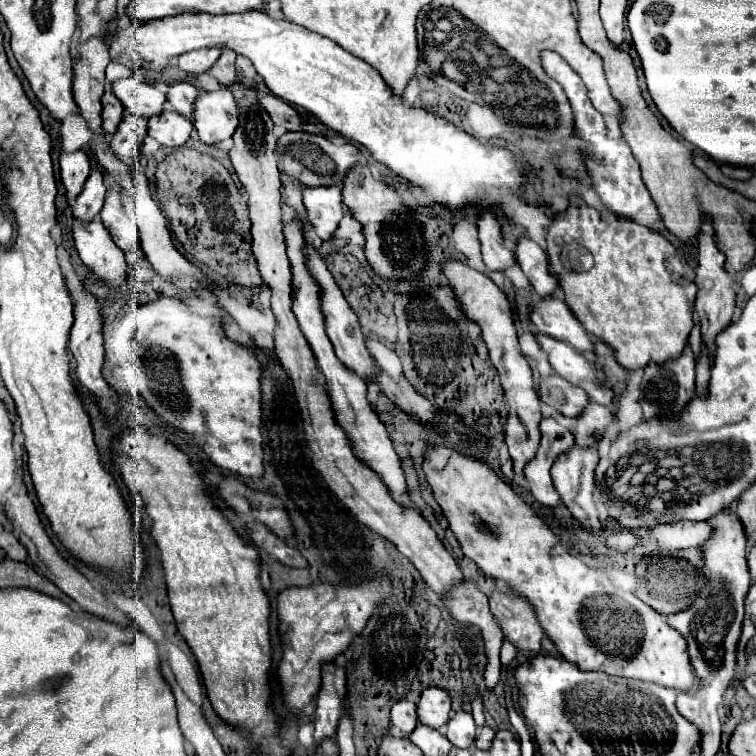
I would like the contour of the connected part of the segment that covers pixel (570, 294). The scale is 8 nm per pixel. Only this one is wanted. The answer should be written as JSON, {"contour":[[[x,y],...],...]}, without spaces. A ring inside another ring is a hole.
{"contour":[[[571,195],[567,209],[557,213],[553,223],[549,225],[545,241],[551,273],[559,279],[559,289],[563,291],[567,305],[587,329],[587,333],[599,337],[615,349],[617,361],[623,367],[639,369],[645,367],[649,361],[663,363],[665,359],[677,357],[683,351],[693,327],[693,303],[697,293],[697,285],[693,283],[695,271],[677,251],[677,247],[661,233],[643,227],[631,219],[619,217],[609,209],[599,211],[595,207],[589,207],[583,197]],[[675,259],[681,263],[683,273],[671,271],[671,261]]]}

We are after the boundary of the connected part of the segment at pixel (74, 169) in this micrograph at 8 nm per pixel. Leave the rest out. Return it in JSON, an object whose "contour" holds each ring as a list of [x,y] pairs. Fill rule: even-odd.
{"contour":[[[85,151],[61,153],[61,183],[67,189],[67,201],[75,201],[83,191],[83,185],[89,177],[89,155]]]}

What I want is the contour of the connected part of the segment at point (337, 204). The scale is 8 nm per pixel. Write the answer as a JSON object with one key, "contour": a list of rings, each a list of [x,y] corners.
{"contour":[[[305,187],[303,203],[307,209],[307,221],[311,223],[313,231],[323,241],[333,239],[333,233],[343,217],[341,187]]]}

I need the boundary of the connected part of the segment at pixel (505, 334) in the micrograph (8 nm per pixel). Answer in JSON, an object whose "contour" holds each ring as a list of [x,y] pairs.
{"contour":[[[449,261],[443,267],[459,303],[463,313],[473,319],[475,323],[479,323],[481,331],[483,331],[483,339],[487,343],[489,349],[489,357],[491,363],[495,365],[495,369],[499,371],[499,379],[505,391],[505,403],[509,407],[509,415],[507,415],[507,447],[509,447],[509,455],[513,459],[513,467],[517,473],[523,473],[523,465],[535,455],[537,445],[539,445],[539,421],[541,421],[541,409],[539,409],[539,397],[533,389],[533,377],[531,377],[531,367],[527,357],[521,351],[519,339],[517,339],[517,331],[513,327],[513,317],[511,317],[511,307],[509,301],[505,297],[505,293],[483,273],[471,269],[469,265],[461,263],[461,261]]]}

